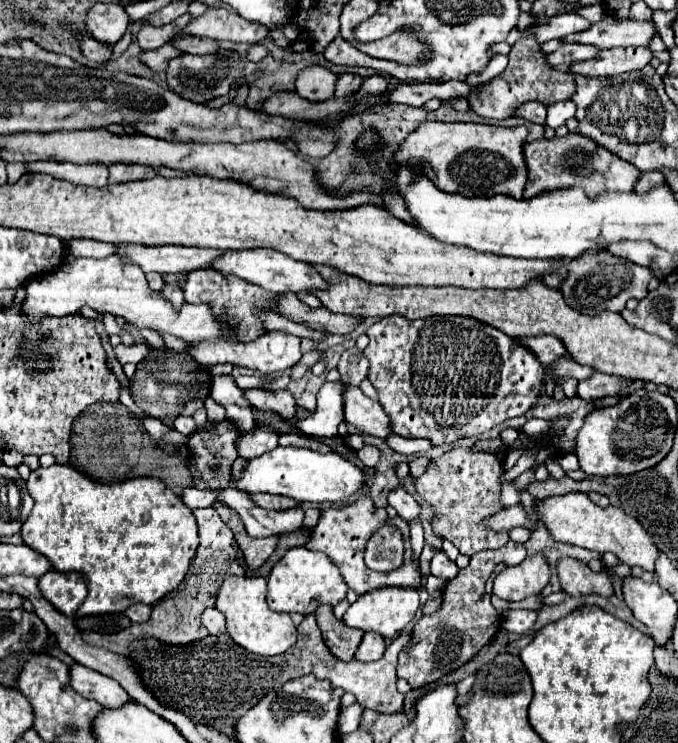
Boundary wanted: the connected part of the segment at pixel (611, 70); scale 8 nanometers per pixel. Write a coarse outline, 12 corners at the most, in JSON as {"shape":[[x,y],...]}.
{"shape":[[645,46],[611,48],[575,62],[589,78],[643,70],[653,54]]}

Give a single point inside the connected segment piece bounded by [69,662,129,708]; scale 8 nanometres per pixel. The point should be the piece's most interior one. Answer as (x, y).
(90, 684)

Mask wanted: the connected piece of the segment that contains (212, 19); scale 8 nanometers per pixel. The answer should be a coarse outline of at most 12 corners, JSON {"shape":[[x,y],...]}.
{"shape":[[209,8],[183,32],[259,44],[269,28],[225,8]]}

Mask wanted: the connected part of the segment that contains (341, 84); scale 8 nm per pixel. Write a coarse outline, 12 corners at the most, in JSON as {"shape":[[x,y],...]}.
{"shape":[[341,74],[335,96],[347,96],[365,82],[359,74]]}

